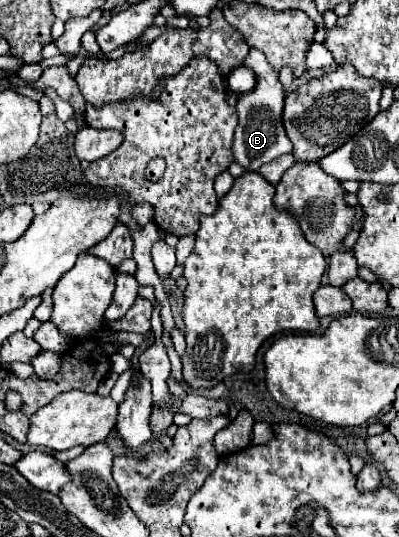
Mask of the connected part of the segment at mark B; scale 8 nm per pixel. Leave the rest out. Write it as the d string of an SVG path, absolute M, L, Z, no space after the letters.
M256 48L250 50L244 66L248 66L256 72L256 86L252 92L242 94L236 104L238 126L236 126L236 138L234 138L234 158L244 170L258 172L262 164L266 164L282 154L292 152L292 146L290 146L290 140L282 126L284 90L278 80L278 72L266 62L266 56Z

